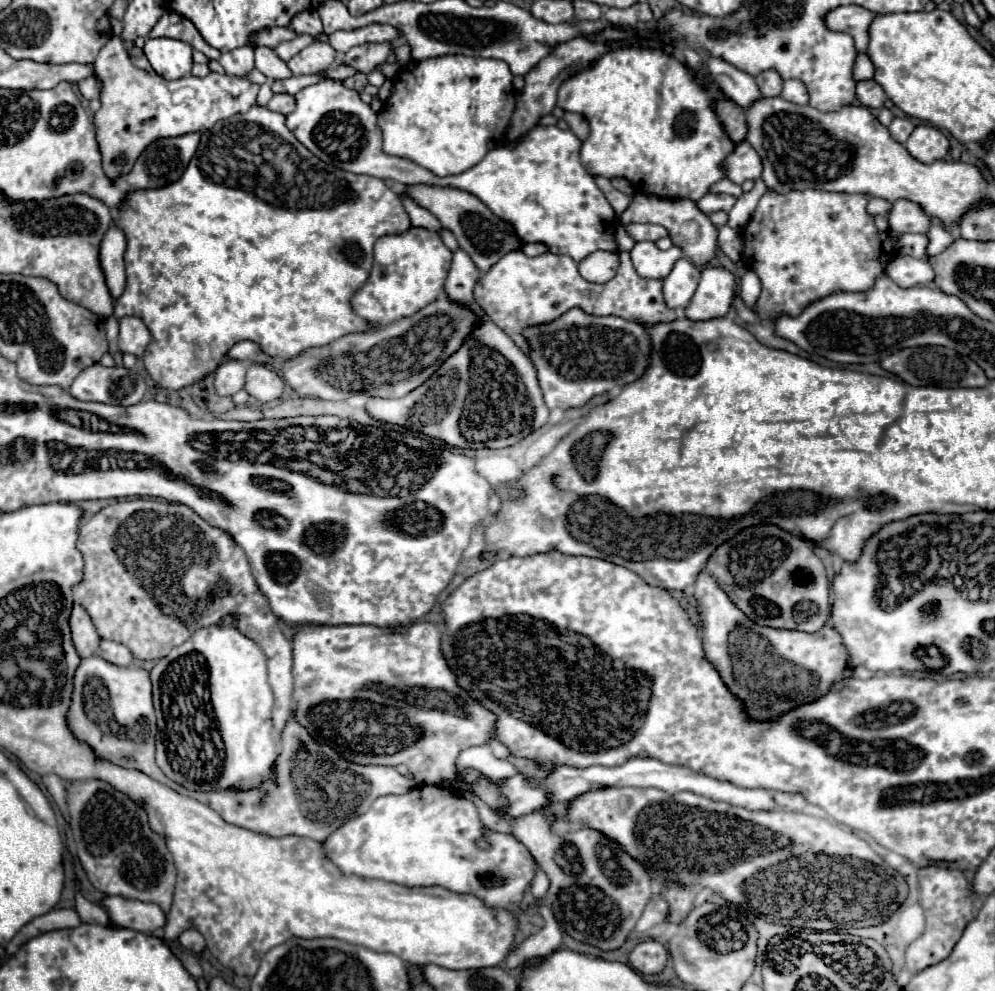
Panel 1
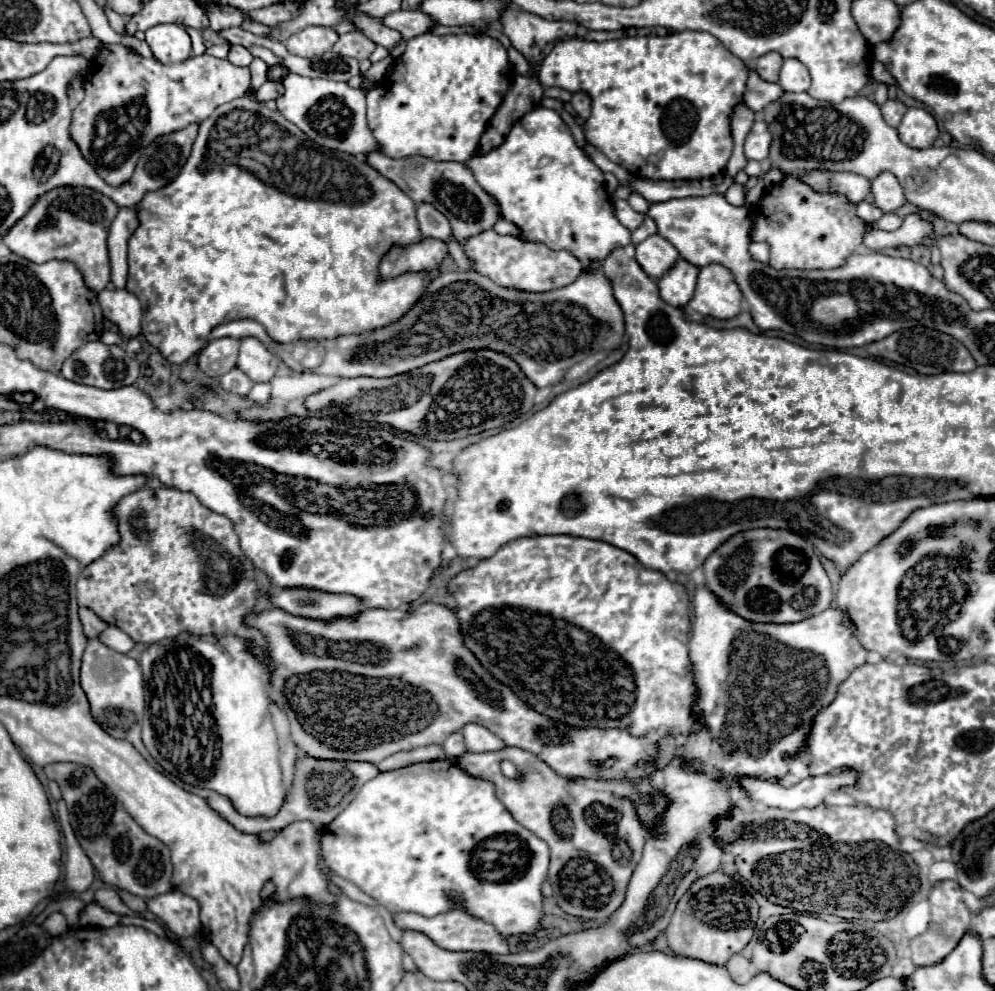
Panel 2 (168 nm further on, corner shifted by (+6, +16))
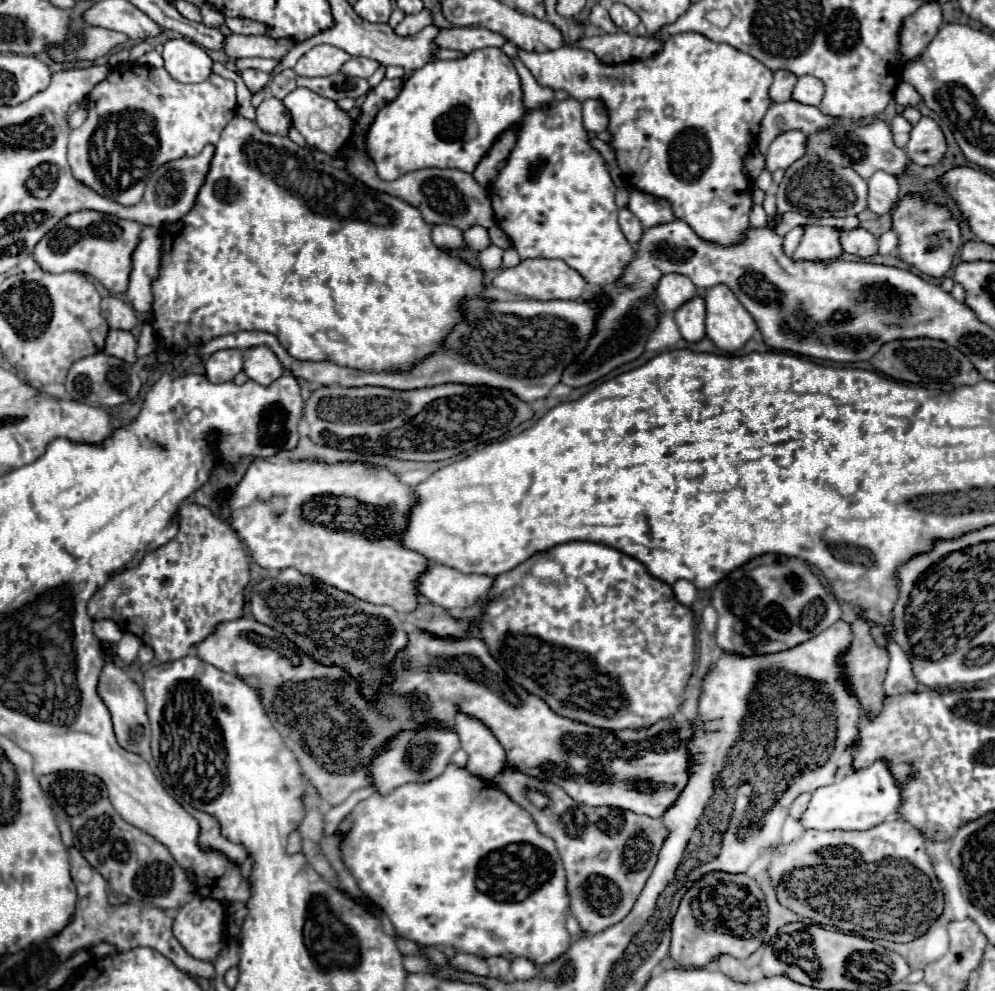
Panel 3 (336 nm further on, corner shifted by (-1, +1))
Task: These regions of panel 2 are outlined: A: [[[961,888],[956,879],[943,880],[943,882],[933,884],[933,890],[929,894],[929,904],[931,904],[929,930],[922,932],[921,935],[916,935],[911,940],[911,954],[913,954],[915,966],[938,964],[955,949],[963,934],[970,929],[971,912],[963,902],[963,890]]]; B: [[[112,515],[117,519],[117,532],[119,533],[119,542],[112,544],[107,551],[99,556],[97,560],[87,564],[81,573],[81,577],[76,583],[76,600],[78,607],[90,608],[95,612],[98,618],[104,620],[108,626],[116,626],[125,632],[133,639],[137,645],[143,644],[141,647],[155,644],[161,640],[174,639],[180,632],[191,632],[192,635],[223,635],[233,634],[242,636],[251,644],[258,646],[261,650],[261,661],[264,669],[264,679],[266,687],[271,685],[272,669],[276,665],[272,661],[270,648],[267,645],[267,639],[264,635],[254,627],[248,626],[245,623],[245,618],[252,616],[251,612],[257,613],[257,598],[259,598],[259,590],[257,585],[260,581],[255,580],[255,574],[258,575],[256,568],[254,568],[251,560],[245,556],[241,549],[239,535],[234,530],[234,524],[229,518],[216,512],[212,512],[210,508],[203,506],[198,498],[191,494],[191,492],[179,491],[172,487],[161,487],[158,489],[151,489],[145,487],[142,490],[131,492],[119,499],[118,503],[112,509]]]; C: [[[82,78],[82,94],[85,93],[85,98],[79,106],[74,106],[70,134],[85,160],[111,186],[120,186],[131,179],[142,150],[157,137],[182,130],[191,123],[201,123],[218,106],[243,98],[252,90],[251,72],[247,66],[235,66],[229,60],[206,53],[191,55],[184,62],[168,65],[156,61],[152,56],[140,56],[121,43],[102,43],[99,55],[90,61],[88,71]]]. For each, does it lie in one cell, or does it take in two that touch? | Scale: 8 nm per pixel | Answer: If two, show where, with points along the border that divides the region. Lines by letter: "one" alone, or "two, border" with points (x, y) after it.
A: one
B: one
C: one

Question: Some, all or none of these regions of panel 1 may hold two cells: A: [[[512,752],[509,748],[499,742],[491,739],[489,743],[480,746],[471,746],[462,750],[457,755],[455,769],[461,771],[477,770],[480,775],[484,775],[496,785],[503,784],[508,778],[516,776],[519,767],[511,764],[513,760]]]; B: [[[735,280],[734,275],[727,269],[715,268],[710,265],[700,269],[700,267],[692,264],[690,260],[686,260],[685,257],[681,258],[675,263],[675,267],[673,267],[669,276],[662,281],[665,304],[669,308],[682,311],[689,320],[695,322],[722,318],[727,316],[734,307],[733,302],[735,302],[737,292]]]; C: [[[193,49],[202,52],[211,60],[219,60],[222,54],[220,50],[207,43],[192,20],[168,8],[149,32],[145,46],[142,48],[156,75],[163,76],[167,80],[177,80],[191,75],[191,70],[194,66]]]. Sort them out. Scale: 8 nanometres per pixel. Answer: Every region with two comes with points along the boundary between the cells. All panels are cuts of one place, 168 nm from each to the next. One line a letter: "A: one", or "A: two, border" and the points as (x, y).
A: two, border (489, 743), (490, 750), (497, 757), (510, 759)
B: two, border (701, 269), (694, 294), (686, 307), (681, 310)
C: two, border (147, 38), (172, 37), (185, 41), (194, 48)

